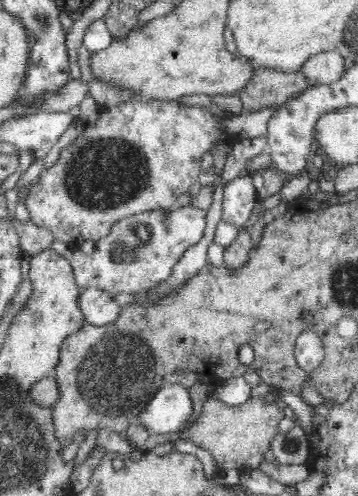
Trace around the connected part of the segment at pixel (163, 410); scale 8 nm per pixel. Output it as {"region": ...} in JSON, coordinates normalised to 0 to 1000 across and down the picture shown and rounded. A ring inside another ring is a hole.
{"region":[[[455,768],[380,847],[419,875],[492,873],[517,861],[536,831],[539,808],[528,786]]]}

